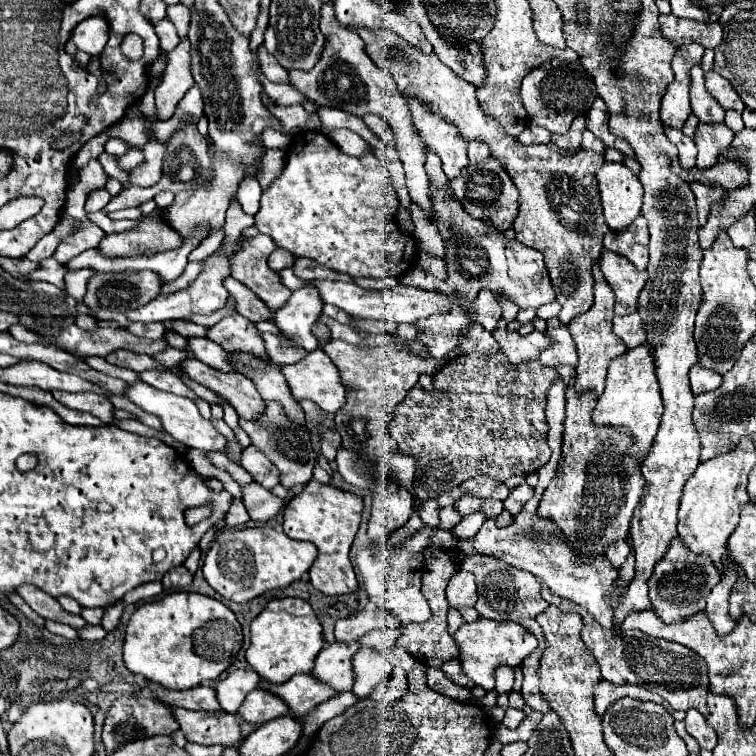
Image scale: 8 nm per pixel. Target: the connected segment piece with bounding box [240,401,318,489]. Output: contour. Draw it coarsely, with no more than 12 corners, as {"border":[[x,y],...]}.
{"border":[[282,403],[240,427],[286,489],[312,479],[318,453]]}

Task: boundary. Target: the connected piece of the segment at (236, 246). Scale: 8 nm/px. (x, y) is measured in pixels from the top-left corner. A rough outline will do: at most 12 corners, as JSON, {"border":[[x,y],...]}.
{"border":[[238,203],[226,213],[222,247],[231,275],[250,287],[272,313],[290,291],[266,261],[272,237],[240,239],[255,224]]}

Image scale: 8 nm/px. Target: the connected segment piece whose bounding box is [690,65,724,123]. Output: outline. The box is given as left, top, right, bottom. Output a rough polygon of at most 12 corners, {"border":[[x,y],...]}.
{"border":[[700,65],[690,71],[690,105],[700,123],[724,123]]}

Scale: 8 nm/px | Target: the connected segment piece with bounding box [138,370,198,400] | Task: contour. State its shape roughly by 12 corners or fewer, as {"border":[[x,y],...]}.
{"border":[[144,371],[139,379],[191,400],[198,396],[179,377],[165,371]]}

